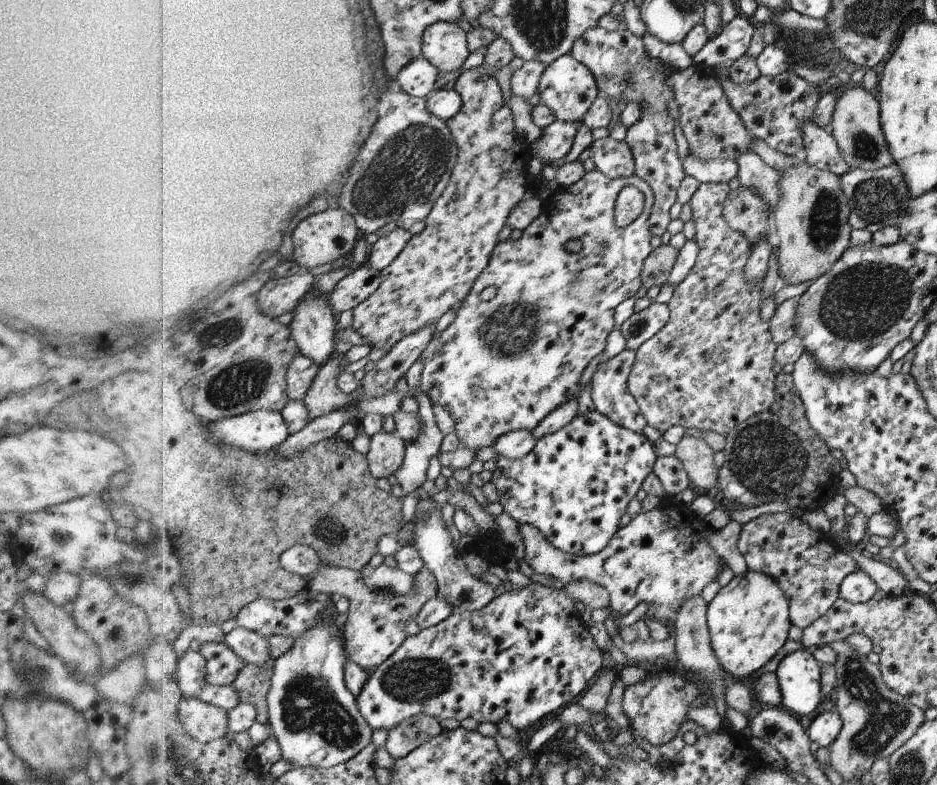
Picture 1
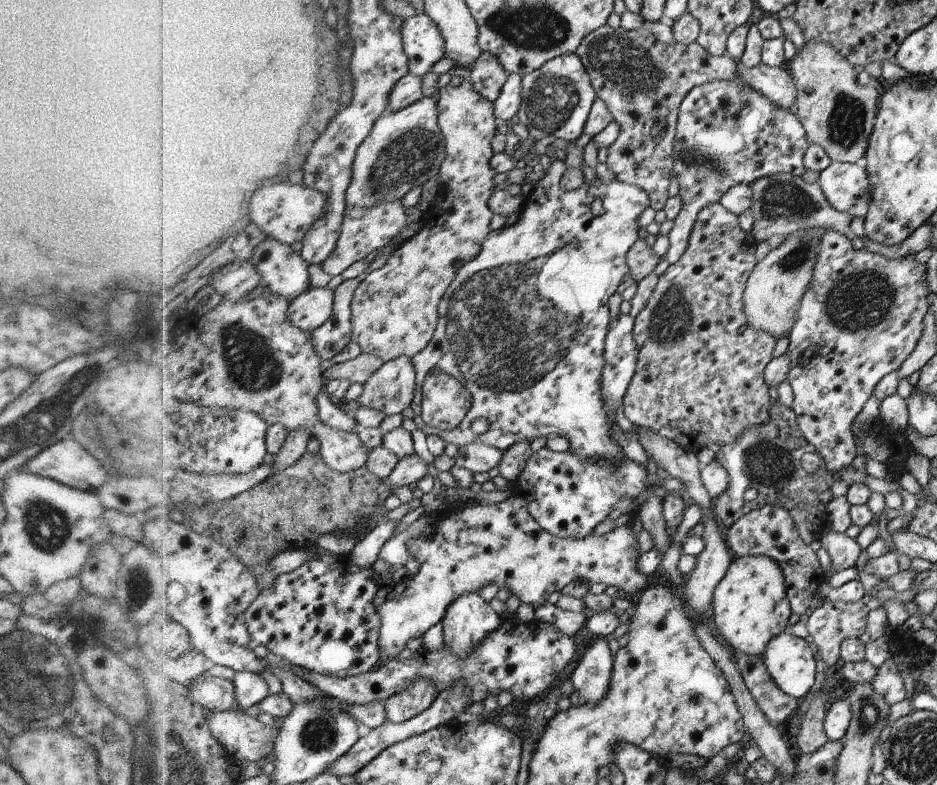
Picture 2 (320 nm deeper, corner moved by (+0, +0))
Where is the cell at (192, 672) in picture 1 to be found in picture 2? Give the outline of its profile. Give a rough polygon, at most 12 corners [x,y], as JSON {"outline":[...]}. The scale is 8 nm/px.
{"outline":[[201,676],[190,698],[207,711],[240,711],[237,684]]}

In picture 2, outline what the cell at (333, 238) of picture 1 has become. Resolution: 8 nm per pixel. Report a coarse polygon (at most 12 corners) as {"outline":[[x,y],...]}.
{"outline":[[288,180],[251,202],[253,226],[294,244],[326,212],[330,196]]}

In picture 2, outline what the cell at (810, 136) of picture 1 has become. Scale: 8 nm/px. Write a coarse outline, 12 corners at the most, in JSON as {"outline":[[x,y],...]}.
{"outline":[[761,62],[737,73],[782,108],[796,109],[797,86],[787,65]]}

